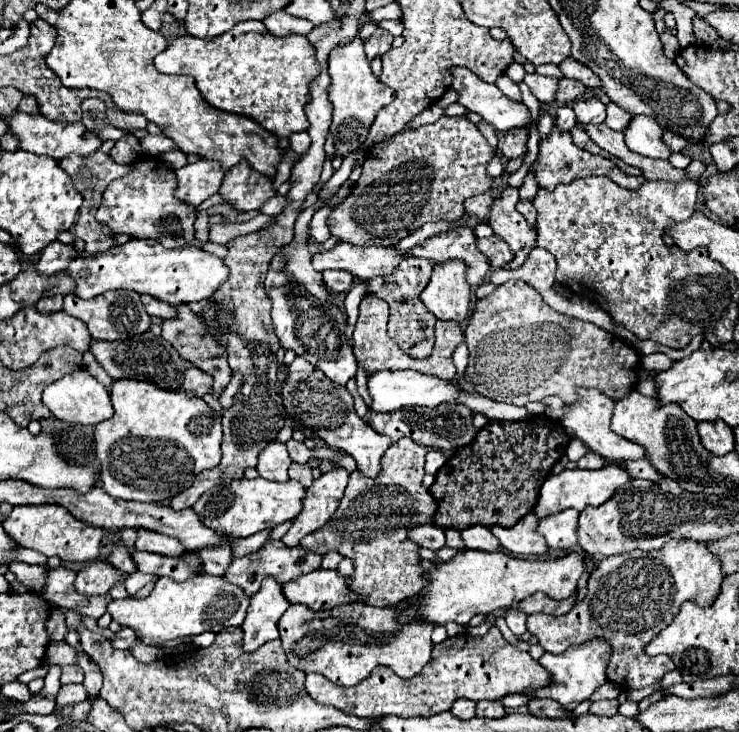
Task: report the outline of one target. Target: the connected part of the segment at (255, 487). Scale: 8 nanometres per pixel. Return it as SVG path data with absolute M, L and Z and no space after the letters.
M260 476L254 480L240 478L240 480L230 480L228 484L214 486L212 490L204 492L200 500L194 504L194 512L206 526L218 530L218 534L226 534L236 540L296 518L298 512L302 510L304 494L306 488L296 480L278 484L278 482L264 480Z

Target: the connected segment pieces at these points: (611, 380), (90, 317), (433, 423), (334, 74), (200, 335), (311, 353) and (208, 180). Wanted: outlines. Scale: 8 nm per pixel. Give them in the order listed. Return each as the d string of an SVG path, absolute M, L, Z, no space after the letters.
M524 280L504 282L488 298L478 300L464 336L470 350L466 372L476 386L476 392L496 402L524 406L526 402L538 402L544 396L554 394L560 396L566 404L572 404L578 398L580 388L596 388L612 400L622 400L638 386L642 372L642 356L634 346L628 346L592 322L552 310L542 300L540 292Z
M110 290L106 294L100 294L98 298L82 300L74 294L64 296L64 308L66 314L80 318L94 340L118 340L118 338L130 338L134 334L142 334L150 328L150 316L146 314L140 296L134 294L132 290Z
M454 404L454 406L436 406L436 408L428 408L426 414L420 414L416 410L406 412L406 410L396 410L390 414L382 414L382 412L372 412L368 418L368 424L378 432L388 436L392 442L400 440L402 436L412 438L418 444L424 444L428 448L436 448L436 450L450 450L450 448L460 448L466 446L474 440L476 428L472 426L472 410L462 406L462 404Z
M358 36L348 40L346 44L336 46L330 52L328 72L330 72L330 78L332 78L328 98L334 106L330 134L336 138L336 152L340 156L346 156L350 152L360 150L378 110L384 108L386 104L390 104L396 98L396 92L372 74L370 60L366 58L366 52L364 52L364 42Z
M178 304L176 306L176 312L178 316L176 318L168 318L164 320L162 324L162 338L166 338L182 358L186 360L194 360L194 364L204 370L204 372L210 372L212 378L214 378L214 392L222 392L230 378L232 378L232 370L228 366L228 354L226 354L226 346L218 342L218 338L214 334L208 332L208 326L204 322L202 316L198 316L194 310L188 308L188 304Z
M278 288L268 294L272 298L272 322L276 336L284 348L294 350L310 364L318 366L332 382L346 384L356 374L356 360L346 338L348 318L336 304L324 304L312 294L290 296L288 288Z
M200 158L194 164L186 164L176 170L178 176L178 188L176 196L182 202L188 202L192 206L200 206L206 198L216 194L222 184L224 170L218 160Z

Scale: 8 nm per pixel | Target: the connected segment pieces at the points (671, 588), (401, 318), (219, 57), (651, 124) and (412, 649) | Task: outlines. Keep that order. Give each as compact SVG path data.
M670 540L660 550L634 550L630 554L610 556L600 560L590 574L588 592L582 602L564 616L528 616L528 632L532 632L538 644L552 654L560 654L568 650L568 646L602 636L612 646L612 658L606 670L608 680L624 690L644 688L674 670L670 658L664 662L664 656L648 656L644 652L648 642L674 620L682 602L692 600L700 606L714 604L722 580L722 560L696 540Z
M406 256L392 274L388 276L380 276L380 278L372 278L368 280L368 292L376 294L378 298L386 300L390 306L390 320L388 320L388 336L402 348L406 350L406 354L410 354L412 358L426 358L432 352L434 346L434 324L436 324L436 316L422 306L424 302L420 300L422 290L426 288L426 284L430 282L432 276L432 262L428 262L426 258L416 258L416 256Z
M246 20L246 22L238 22L238 26L234 26L226 34L220 34L212 40L200 40L190 34L178 36L164 52L160 52L154 58L154 66L156 66L156 70L160 70L164 74L192 76L196 80L198 90L206 98L206 102L210 102L214 108L248 116L276 136L288 138L294 132L308 130L308 122L306 122L306 114L304 114L304 104L310 100L308 82L312 82L314 76L318 76L320 66L316 64L314 48L310 46L306 36L276 38L270 32L266 32L266 26L262 22Z
M634 116L622 134L626 138L626 146L636 154L662 160L668 160L672 154L670 148L666 148L662 142L662 128L650 116Z
M352 602L346 606L338 606L332 610L310 610L308 606L302 604L292 604L286 612L284 618L278 622L280 638L282 638L282 648L286 652L288 664L302 670L302 672L318 672L324 674L328 680L332 680L338 686L354 686L360 680L364 680L376 666L390 666L400 678L414 678L430 660L432 654L432 622L424 620L414 620L414 622L398 622L400 614L406 610L404 602L400 606L388 606L388 608L376 608L368 606L364 602Z

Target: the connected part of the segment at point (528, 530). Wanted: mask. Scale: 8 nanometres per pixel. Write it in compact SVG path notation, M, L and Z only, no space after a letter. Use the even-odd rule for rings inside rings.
M526 514L512 528L492 526L492 534L500 540L502 548L512 554L546 554L548 546L540 534L534 534L534 514Z

